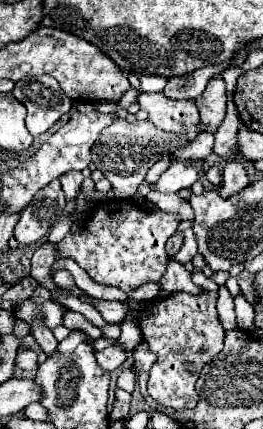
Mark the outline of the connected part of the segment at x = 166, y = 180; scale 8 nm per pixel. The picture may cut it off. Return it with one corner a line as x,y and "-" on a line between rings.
176,161
168,171
162,173
154,189
162,193
178,193
182,189
190,189
196,181
198,181
198,169
188,161

